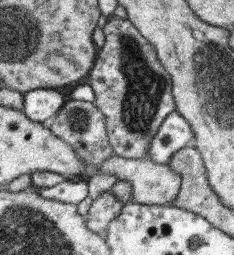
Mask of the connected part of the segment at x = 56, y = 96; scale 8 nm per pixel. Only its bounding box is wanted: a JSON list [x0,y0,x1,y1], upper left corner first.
[23,89,65,124]

